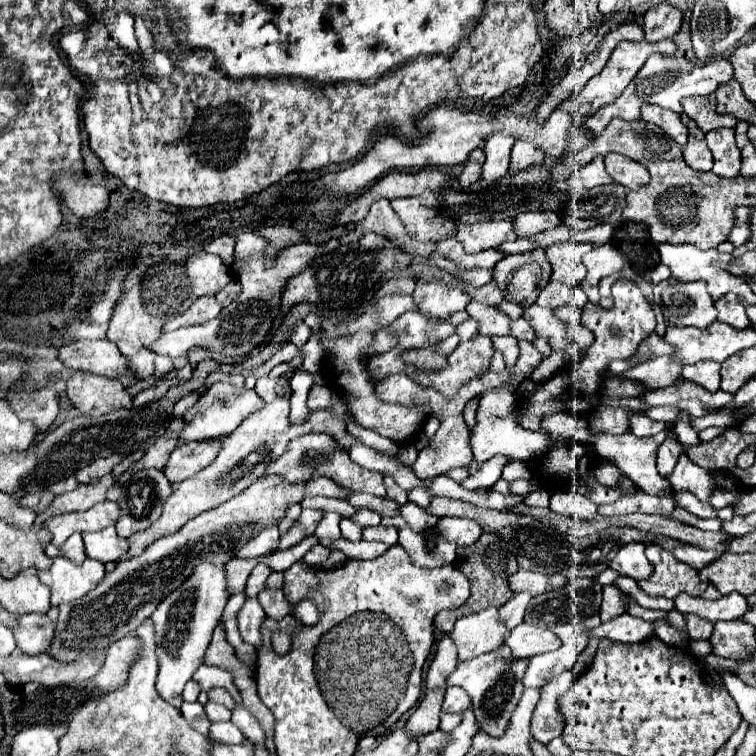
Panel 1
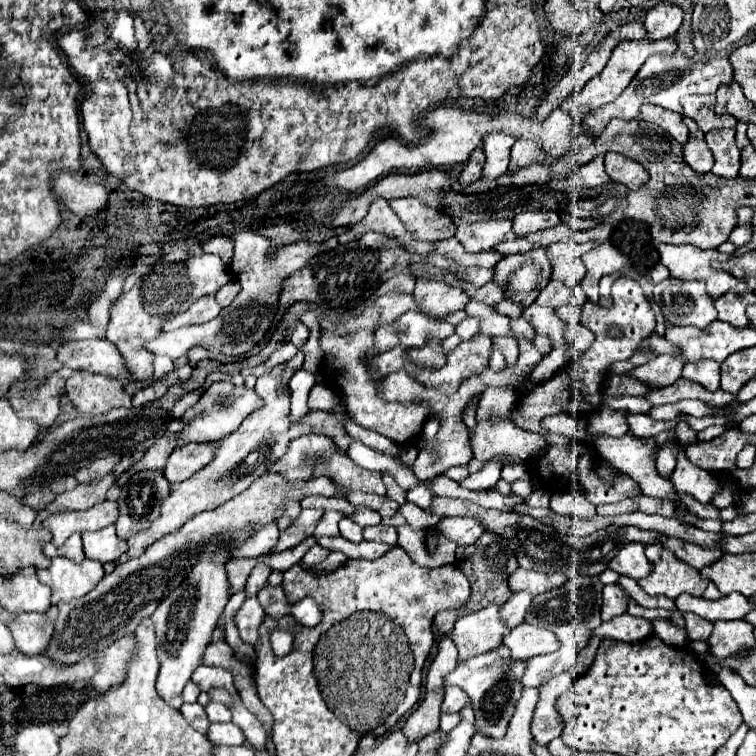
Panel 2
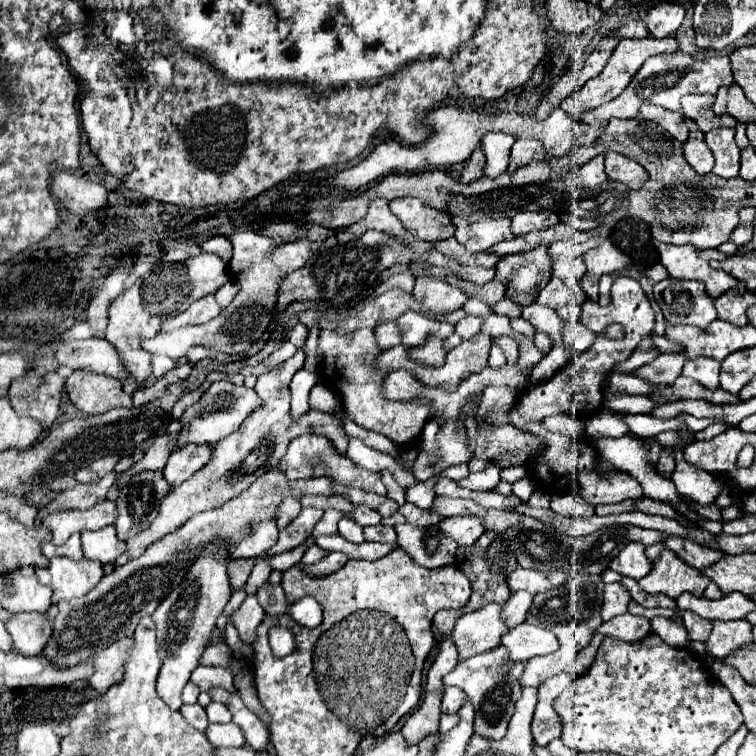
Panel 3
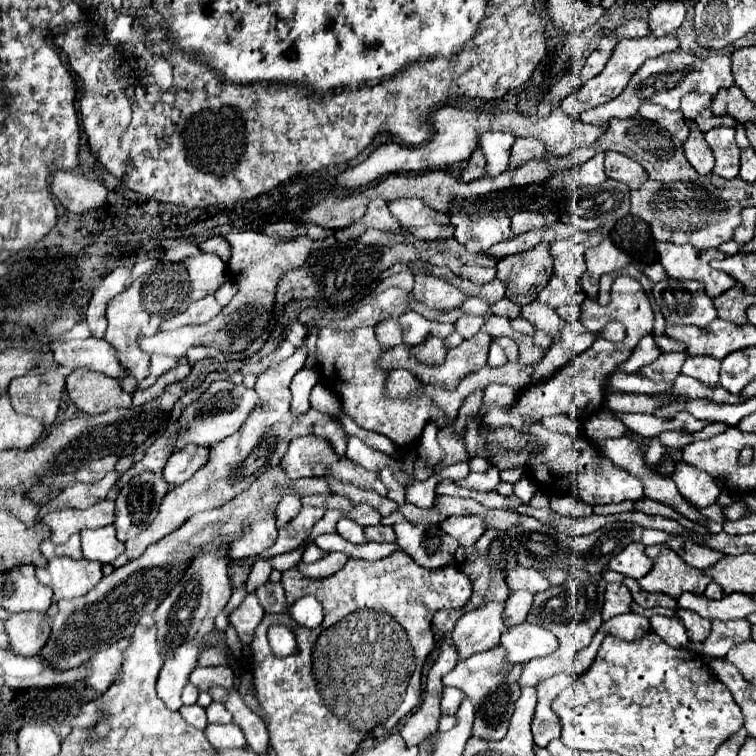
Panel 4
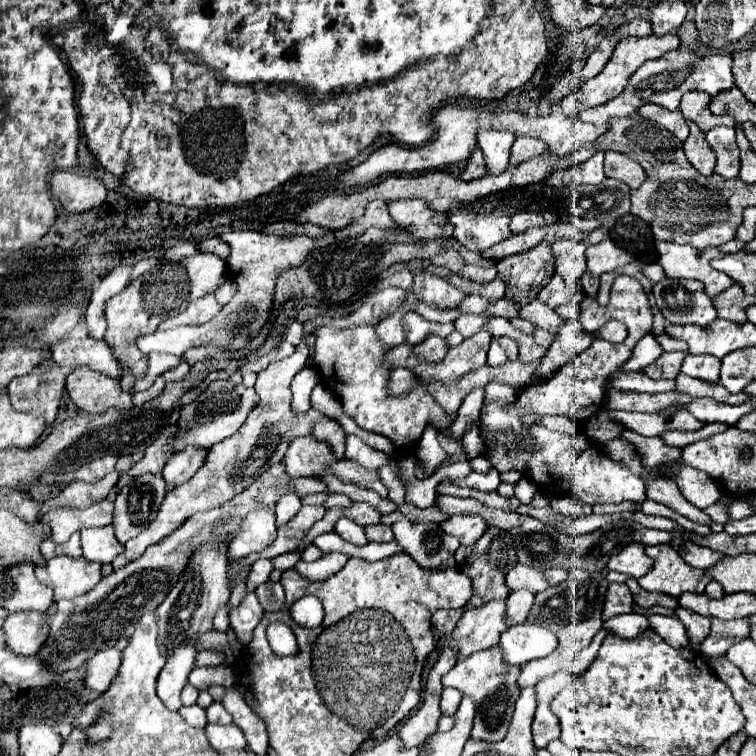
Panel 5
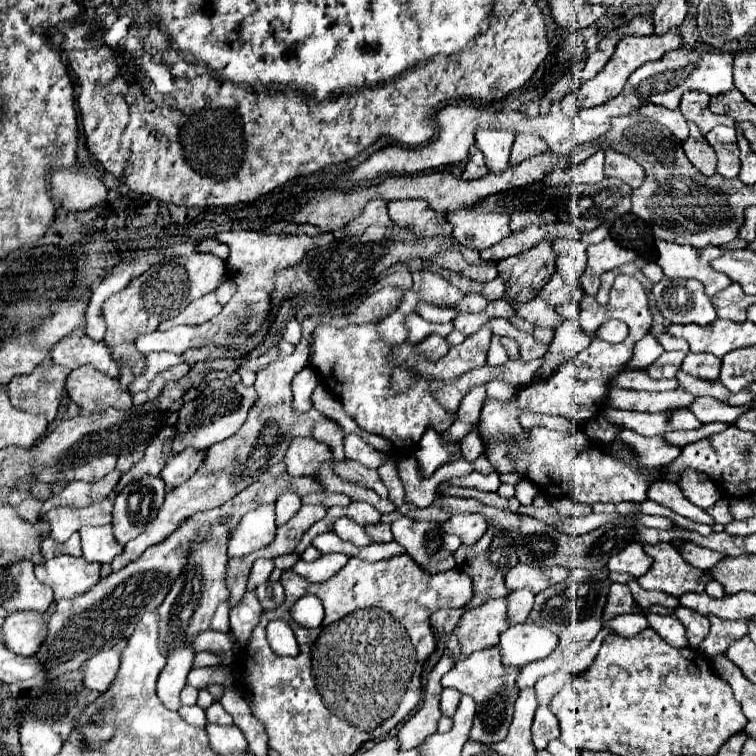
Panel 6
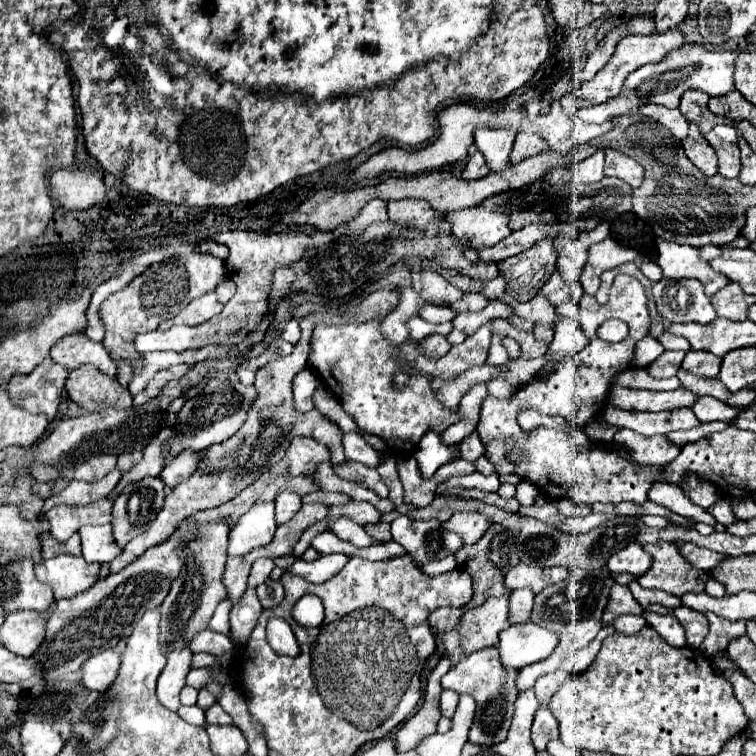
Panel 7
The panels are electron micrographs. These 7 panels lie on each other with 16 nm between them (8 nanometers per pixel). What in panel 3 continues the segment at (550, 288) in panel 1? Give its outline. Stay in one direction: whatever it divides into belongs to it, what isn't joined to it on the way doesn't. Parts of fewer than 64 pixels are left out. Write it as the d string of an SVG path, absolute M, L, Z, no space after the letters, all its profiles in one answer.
M552 278L548 282L548 286L544 290L540 290L540 294L536 298L538 304L544 304L544 306L550 306L550 308L564 306L568 300L570 300L570 288L564 286L558 278Z

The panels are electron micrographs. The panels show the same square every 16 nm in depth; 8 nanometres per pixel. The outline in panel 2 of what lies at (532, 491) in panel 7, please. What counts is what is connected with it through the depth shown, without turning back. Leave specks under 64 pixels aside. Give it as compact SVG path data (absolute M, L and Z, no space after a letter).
M516 480L516 482L512 482L510 486L512 486L512 492L514 492L516 496L522 496L524 500L532 494L532 482L530 482L530 480Z

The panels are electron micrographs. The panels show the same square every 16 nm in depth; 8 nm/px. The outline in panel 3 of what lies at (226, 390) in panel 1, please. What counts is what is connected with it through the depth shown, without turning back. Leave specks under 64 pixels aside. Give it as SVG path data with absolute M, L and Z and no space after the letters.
M214 382L200 396L200 400L182 414L182 418L180 418L182 430L178 434L178 446L186 446L190 442L194 442L194 444L216 444L222 438L236 432L240 428L240 424L246 420L246 416L250 412L254 412L256 408L260 408L260 398L254 390L248 390L248 388L238 390L230 382Z

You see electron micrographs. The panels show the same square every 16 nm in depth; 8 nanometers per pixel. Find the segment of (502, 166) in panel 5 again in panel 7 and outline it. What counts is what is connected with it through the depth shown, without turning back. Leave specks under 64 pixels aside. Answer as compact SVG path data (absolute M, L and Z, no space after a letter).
M478 128L474 132L474 144L484 154L490 172L502 172L508 166L514 136L516 136L514 130Z

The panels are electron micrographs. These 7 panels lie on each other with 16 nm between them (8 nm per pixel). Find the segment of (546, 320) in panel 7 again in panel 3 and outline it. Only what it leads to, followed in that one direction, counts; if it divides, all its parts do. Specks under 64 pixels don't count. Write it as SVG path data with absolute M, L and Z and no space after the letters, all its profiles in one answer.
M532 302L530 306L522 308L522 316L538 330L544 334L550 334L552 344L562 346L562 326L564 322L556 316L556 312L552 308L540 306L536 302Z

